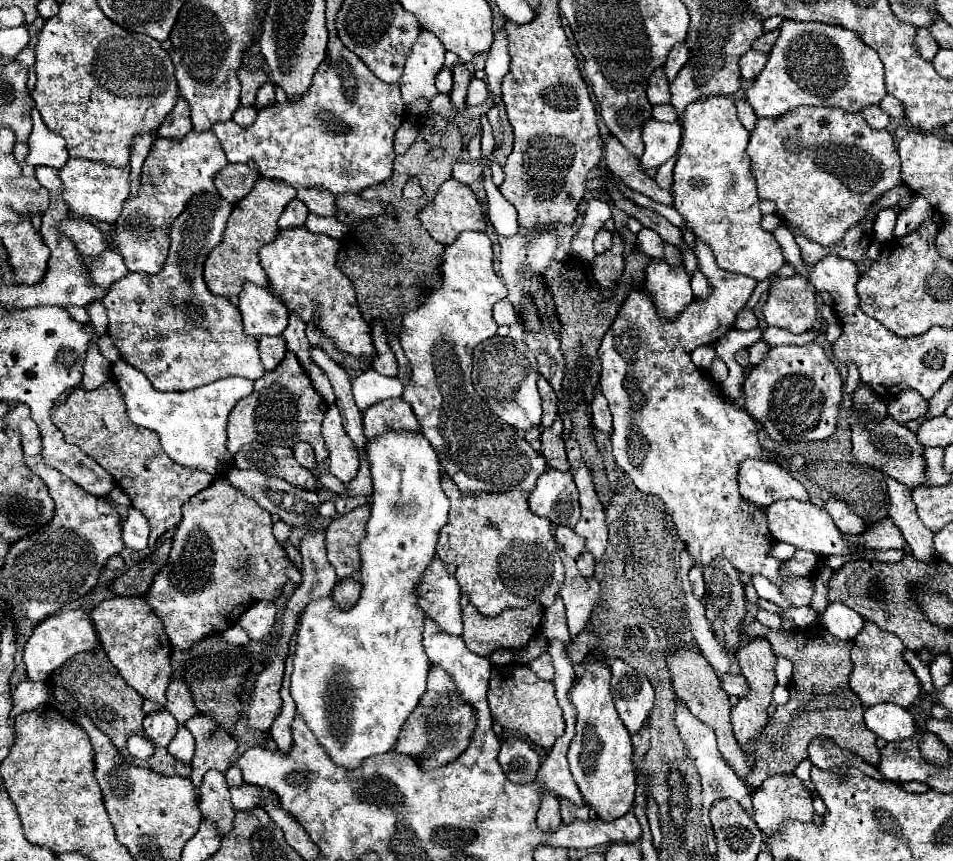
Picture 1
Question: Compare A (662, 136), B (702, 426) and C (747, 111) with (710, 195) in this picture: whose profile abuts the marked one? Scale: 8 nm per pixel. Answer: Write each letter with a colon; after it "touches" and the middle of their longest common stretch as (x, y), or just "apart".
A: touches (681, 137)
B: touches (720, 266)
C: touches (739, 118)

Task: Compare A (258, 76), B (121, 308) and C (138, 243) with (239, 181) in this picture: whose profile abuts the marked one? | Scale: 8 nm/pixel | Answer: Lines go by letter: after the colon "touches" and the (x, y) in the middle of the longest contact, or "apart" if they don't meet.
A: apart
B: touches (225, 199)
C: touches (214, 177)

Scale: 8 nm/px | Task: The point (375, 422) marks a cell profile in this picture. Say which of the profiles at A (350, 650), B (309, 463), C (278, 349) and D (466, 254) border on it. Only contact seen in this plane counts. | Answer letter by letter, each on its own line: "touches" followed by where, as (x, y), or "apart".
A: touches (394, 429)
B: apart
C: apart
D: touches (412, 411)

